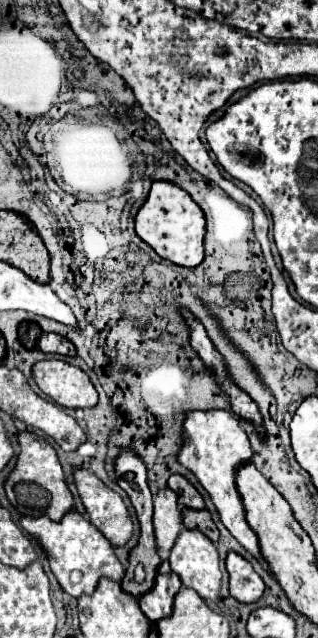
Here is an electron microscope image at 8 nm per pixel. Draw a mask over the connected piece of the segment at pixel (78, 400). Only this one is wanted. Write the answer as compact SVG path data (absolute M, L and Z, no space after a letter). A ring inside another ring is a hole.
M43 360L33 366L33 378L43 394L65 408L91 408L97 404L97 390L89 376L63 360Z

